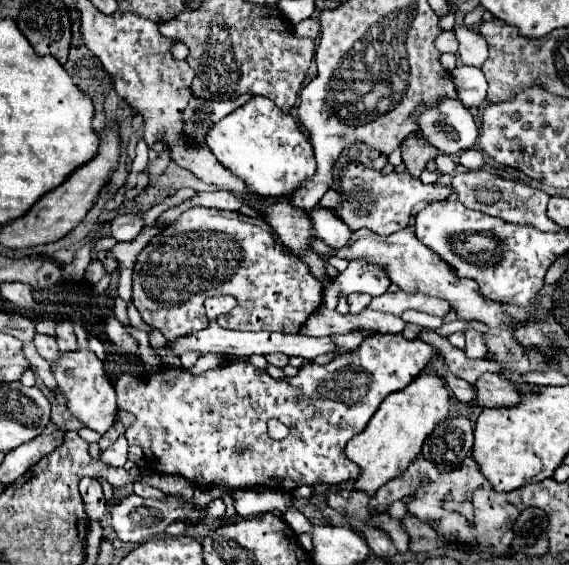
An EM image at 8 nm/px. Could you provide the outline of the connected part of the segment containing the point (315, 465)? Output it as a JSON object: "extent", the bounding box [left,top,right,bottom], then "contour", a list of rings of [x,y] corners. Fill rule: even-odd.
{"extent":[115,333,433,491],"contour":[[[401,333],[397,335],[369,335],[363,343],[327,365],[317,365],[313,361],[299,367],[295,377],[273,379],[267,371],[255,369],[251,363],[225,363],[213,371],[193,375],[189,369],[161,367],[157,373],[139,379],[135,375],[123,373],[115,381],[117,405],[119,409],[131,411],[137,421],[125,431],[129,445],[139,445],[147,463],[157,473],[181,475],[195,487],[233,487],[249,489],[255,485],[293,491],[301,485],[319,483],[343,483],[355,481],[361,467],[345,455],[345,445],[351,437],[361,433],[381,401],[403,387],[407,387],[429,363],[433,347],[421,339],[407,341]],[[279,419],[289,427],[289,435],[275,441],[267,435],[267,421]],[[243,445],[243,453],[237,447]]]}

